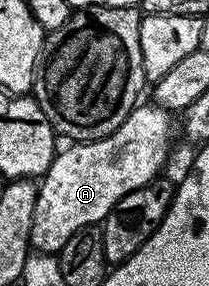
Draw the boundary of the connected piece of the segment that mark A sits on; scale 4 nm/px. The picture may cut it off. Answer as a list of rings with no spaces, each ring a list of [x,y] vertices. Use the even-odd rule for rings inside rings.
[[[139,103],[108,137],[60,148],[38,182],[39,194],[31,228],[32,250],[57,255],[87,225],[99,225],[129,191],[137,191],[160,176],[171,149],[171,117],[154,103]]]

